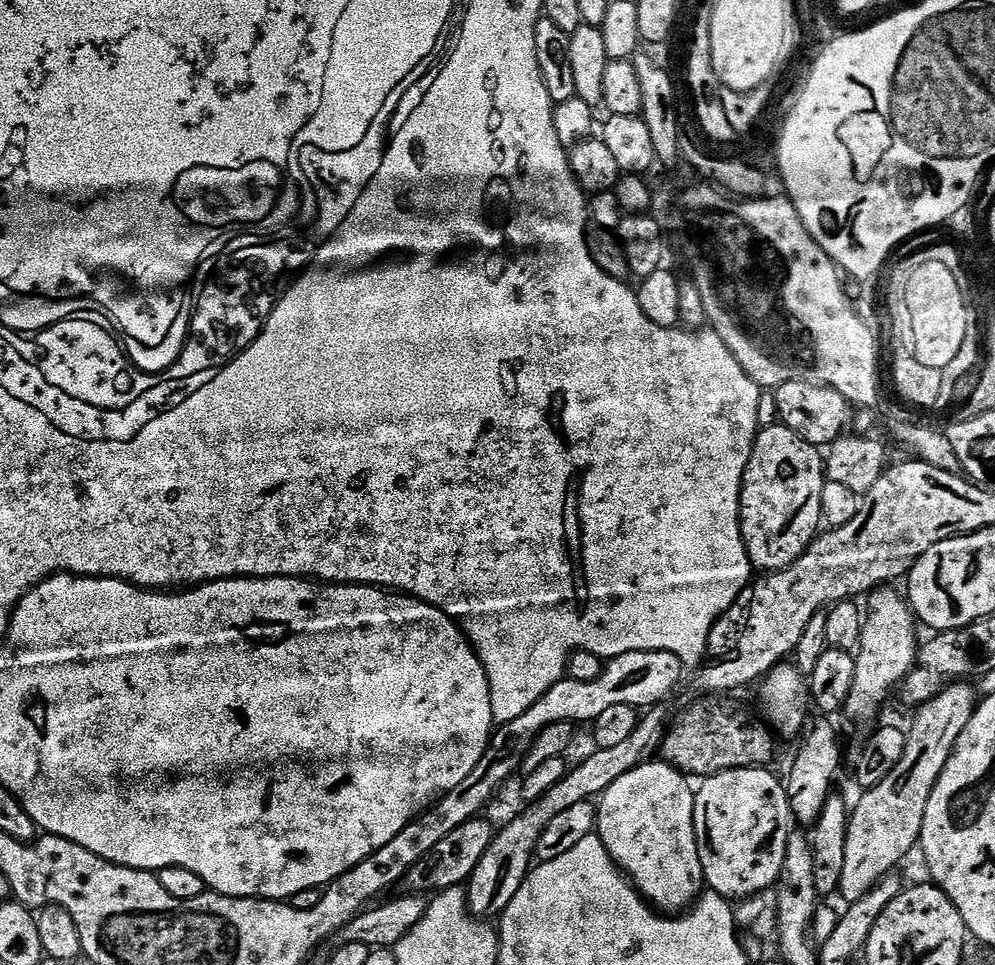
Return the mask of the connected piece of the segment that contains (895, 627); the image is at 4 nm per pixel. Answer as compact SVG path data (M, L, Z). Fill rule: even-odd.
M896 586L877 588L867 597L864 629L860 646L855 653L856 669L854 670L854 687L850 698L846 700L843 715L864 724L880 712L880 707L888 700L888 695L895 693L903 684L910 670L916 665L918 639L916 628L918 621L907 595Z

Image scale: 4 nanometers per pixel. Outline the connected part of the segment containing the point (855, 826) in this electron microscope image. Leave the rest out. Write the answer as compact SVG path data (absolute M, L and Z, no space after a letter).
M968 682L951 684L946 690L942 690L942 694L938 694L930 702L919 705L915 709L916 717L912 720L912 729L910 727L907 729L904 753L898 766L894 766L894 770L890 770L890 774L886 774L886 778L882 778L882 782L878 782L878 786L867 789L863 793L864 797L851 809L846 834L846 866L842 866L842 882L839 891L841 897L845 896L845 901L851 902L865 896L877 882L896 870L900 859L911 848L915 849L919 845L922 818L926 818L926 802L930 802L930 794L934 790L962 730L966 730L966 722L970 722L970 718L976 713L978 692L973 685L973 689L970 685L971 683Z

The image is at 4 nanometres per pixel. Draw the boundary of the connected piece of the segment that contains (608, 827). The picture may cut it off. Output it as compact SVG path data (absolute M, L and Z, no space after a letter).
M663 762L640 764L622 774L614 786L599 797L595 835L602 838L610 858L632 882L632 887L664 914L680 914L692 907L705 891L702 858L696 841L694 806L696 794L689 777Z

